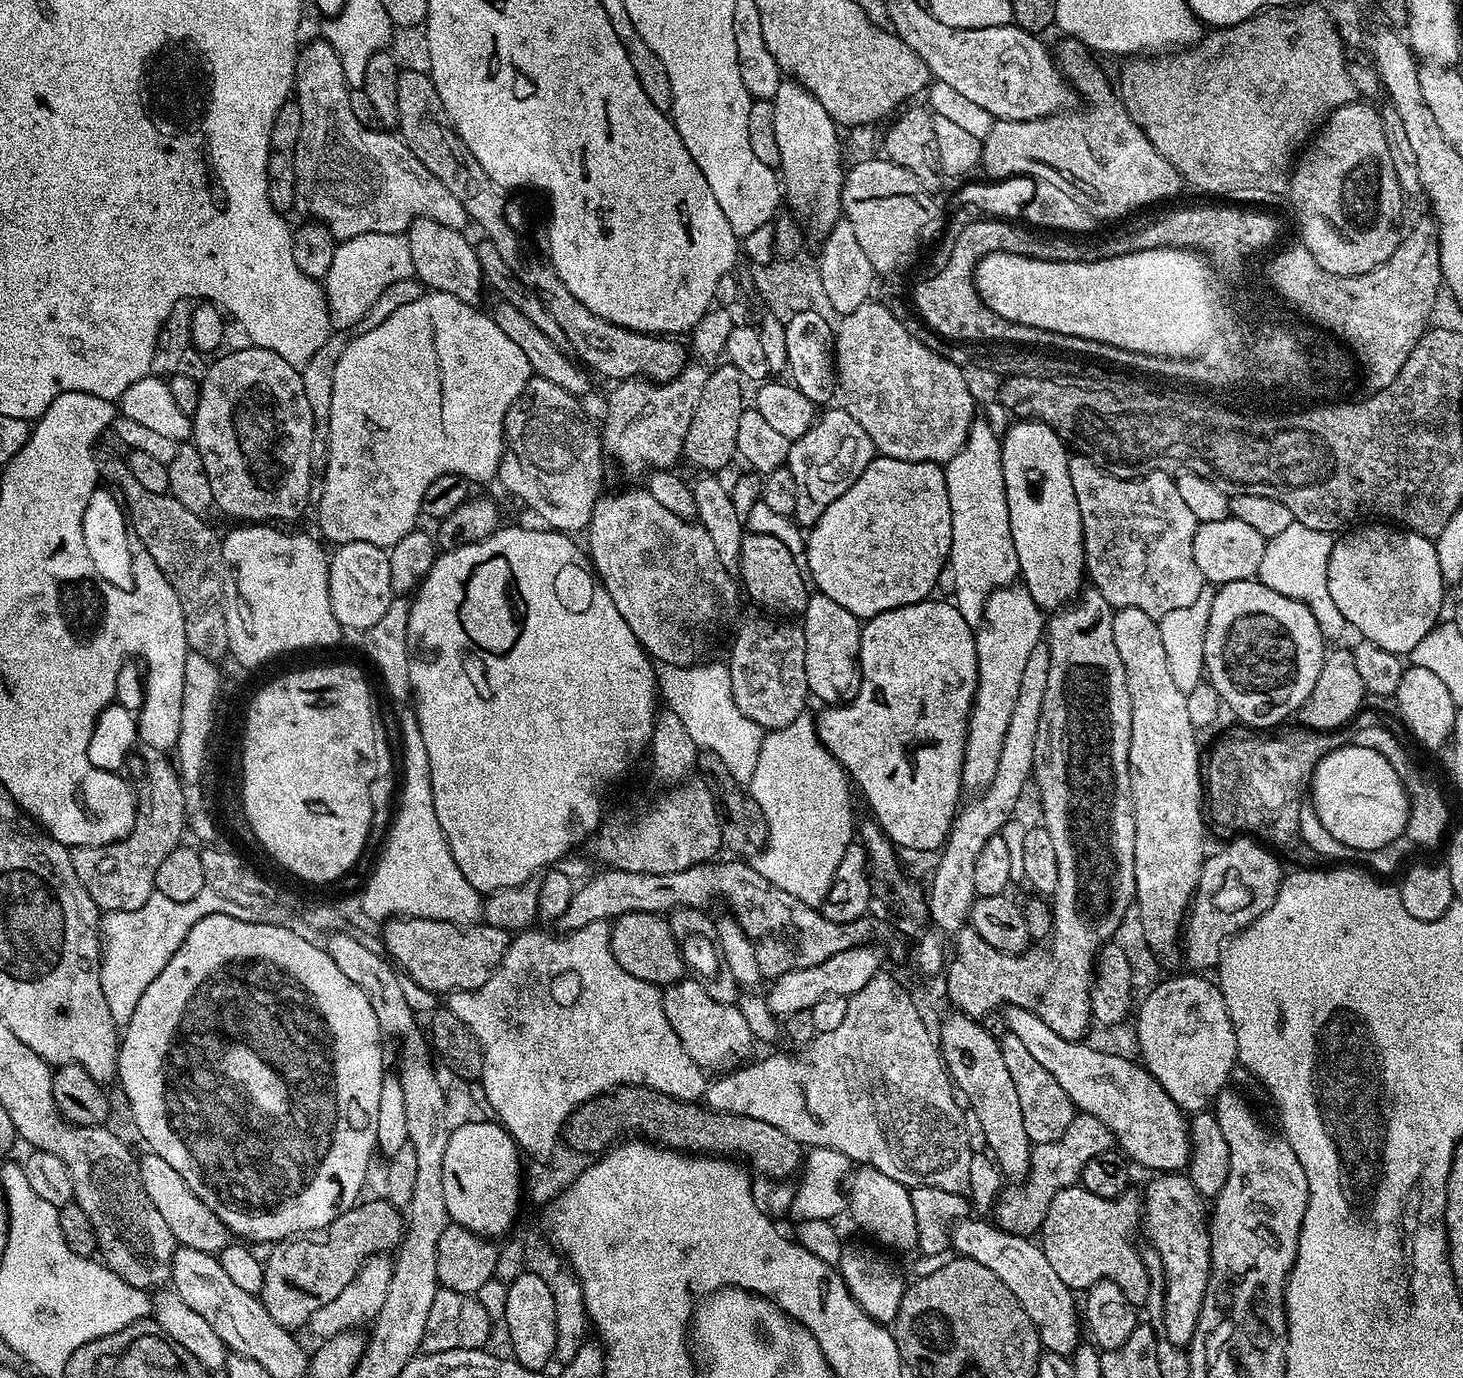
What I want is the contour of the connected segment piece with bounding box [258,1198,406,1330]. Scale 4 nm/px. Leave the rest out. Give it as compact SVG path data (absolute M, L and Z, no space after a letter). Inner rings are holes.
M377 1198L377 1200L361 1199L346 1214L334 1218L330 1226L322 1226L318 1230L302 1232L286 1240L273 1243L268 1256L263 1257L264 1277L262 1278L262 1290L258 1293L260 1300L266 1306L270 1318L278 1322L278 1326L289 1330L304 1328L309 1323L311 1316L338 1297L350 1280L354 1278L359 1268L371 1256L388 1254L399 1245L404 1238L406 1227L405 1217L401 1209L395 1208L389 1200Z

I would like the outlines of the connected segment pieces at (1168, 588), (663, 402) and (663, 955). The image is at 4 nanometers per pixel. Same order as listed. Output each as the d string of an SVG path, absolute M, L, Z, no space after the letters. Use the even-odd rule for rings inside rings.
M1079 454L1069 455L1068 465L1070 483L1078 498L1078 514L1082 514L1084 567L1091 587L1100 591L1113 610L1133 608L1159 618L1170 614L1170 610L1190 606L1206 587L1206 581L1194 563L1194 530L1198 522L1178 495L1175 479L1167 472L1149 472L1135 480L1120 480L1103 472L1090 457Z
M689 363L675 378L665 384L655 384L652 380L637 378L634 380L622 380L615 385L616 388L608 396L608 417L604 420L604 428L602 424L602 447L609 457L612 456L618 463L624 464L624 468L630 475L636 476L639 472L647 473L649 470L672 470L677 466L676 459L679 461L684 454L684 443L686 442L686 430L690 430L690 422L694 419L694 410L698 407L698 397L702 395L702 386L706 386L706 378L708 377L709 365Z
M631 912L611 921L608 945L614 954L614 962L634 978L657 986L675 984L686 976L684 959L678 950L678 942L670 930L667 919L655 912Z

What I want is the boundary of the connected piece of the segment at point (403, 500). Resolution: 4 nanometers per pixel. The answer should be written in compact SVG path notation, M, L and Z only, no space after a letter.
M425 291L423 296L406 306L398 306L390 318L381 324L373 324L361 336L345 343L342 354L334 366L334 399L330 402L330 418L326 425L328 431L328 465L324 468L324 493L320 496L320 532L329 545L339 546L350 542L373 543L382 549L394 547L406 534L417 527L416 520L421 519L420 503L426 486L442 474L465 476L469 482L488 480L500 471L500 459L504 453L504 419L510 406L522 394L522 390L532 379L534 373L526 354L492 320L487 311L479 312L479 307L454 298L454 294Z

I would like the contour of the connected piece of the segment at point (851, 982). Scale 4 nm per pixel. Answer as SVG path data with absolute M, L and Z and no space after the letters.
M861 946L842 950L842 954L834 954L834 958L826 958L818 966L810 966L802 970L790 970L790 974L782 974L771 985L772 993L767 993L769 1010L773 1016L783 1018L794 1014L798 1010L810 1010L818 998L826 998L826 994L838 994L839 996L852 996L870 978L874 978L877 972L881 971L880 964L881 953L872 946Z

